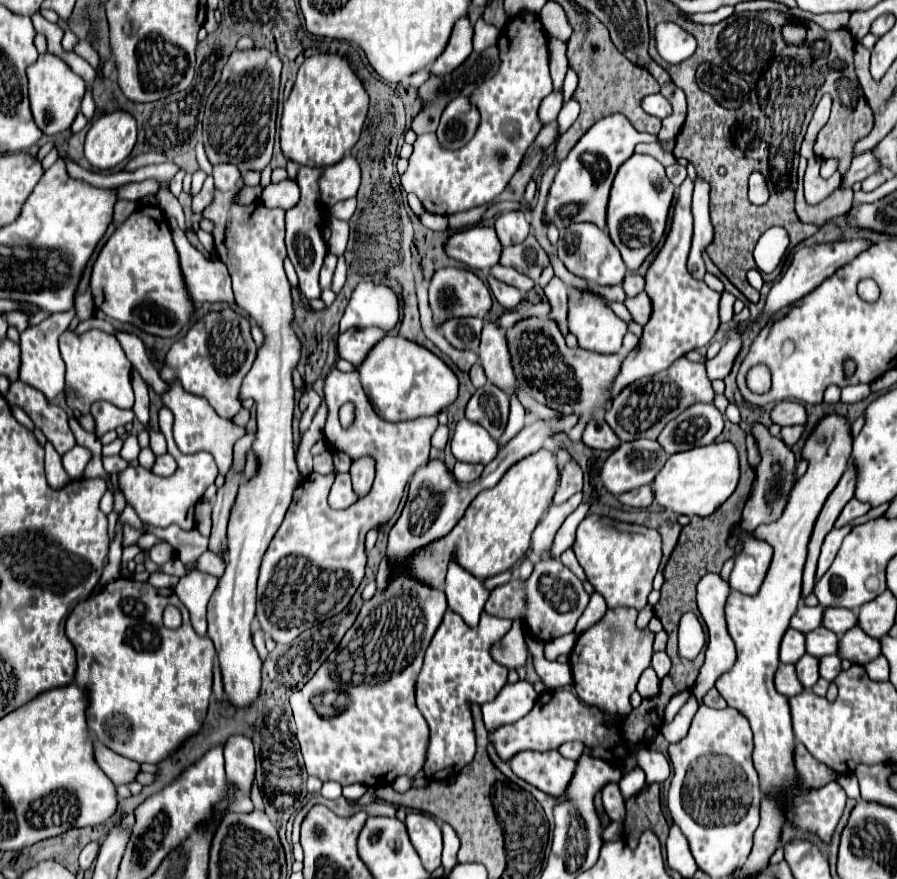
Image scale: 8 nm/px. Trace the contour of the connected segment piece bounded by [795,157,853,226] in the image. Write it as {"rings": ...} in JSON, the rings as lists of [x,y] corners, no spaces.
{"rings":[[[803,157],[799,160],[797,170],[798,187],[795,191],[795,210],[797,210],[798,218],[808,224],[823,226],[826,222],[837,216],[841,216],[843,212],[847,212],[853,204],[853,190],[835,190],[833,194],[829,194],[825,200],[821,200],[819,204],[809,204],[804,197],[804,174],[807,167],[807,160]]]}

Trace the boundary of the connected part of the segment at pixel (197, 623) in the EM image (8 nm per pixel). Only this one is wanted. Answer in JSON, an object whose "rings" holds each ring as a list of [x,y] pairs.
{"rings":[[[189,564],[187,568],[191,568],[191,572],[179,580],[177,596],[185,604],[185,608],[191,612],[191,624],[195,632],[199,636],[205,636],[207,634],[207,620],[205,620],[207,602],[213,590],[217,588],[217,578],[193,570],[195,564]]]}

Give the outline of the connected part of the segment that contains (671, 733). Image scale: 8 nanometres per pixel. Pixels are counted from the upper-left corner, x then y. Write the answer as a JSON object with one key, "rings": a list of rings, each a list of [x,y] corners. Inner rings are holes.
{"rings":[[[691,692],[689,698],[687,698],[687,702],[683,704],[683,708],[677,712],[677,716],[675,716],[671,722],[665,722],[659,732],[661,732],[669,742],[679,742],[681,738],[687,736],[687,730],[689,730],[689,726],[691,726],[691,720],[693,720],[697,708],[699,708],[699,700],[697,700],[695,694]]]}

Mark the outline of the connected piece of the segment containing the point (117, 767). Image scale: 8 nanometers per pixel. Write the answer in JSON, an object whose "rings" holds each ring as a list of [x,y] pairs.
{"rings":[[[93,740],[93,748],[95,748],[93,752],[95,752],[95,760],[97,760],[99,768],[109,776],[109,780],[113,784],[119,786],[119,784],[129,784],[135,780],[135,776],[139,772],[137,762],[111,752],[99,740]]]}

